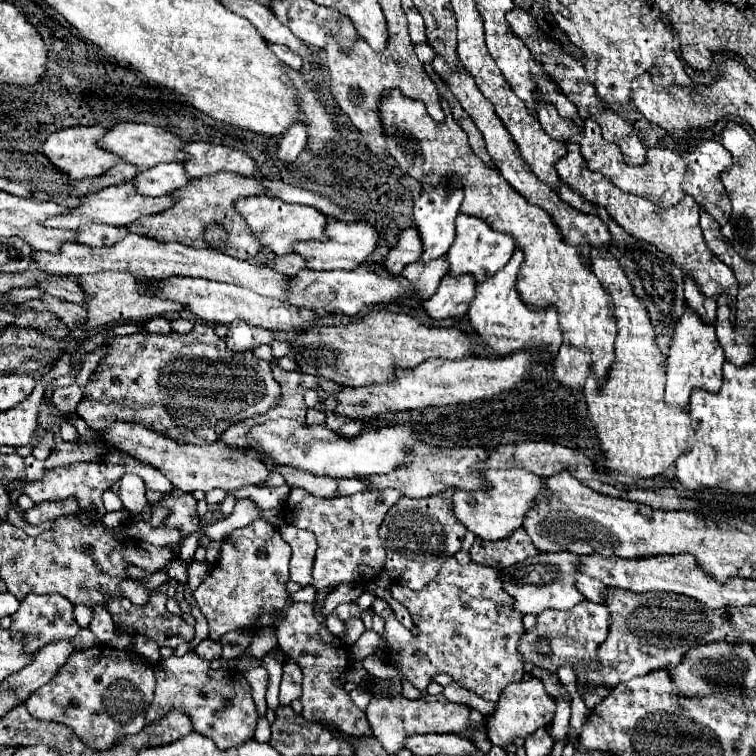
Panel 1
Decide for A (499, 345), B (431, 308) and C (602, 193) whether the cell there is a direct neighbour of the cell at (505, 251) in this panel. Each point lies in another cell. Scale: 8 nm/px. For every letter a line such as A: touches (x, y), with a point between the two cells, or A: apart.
A: touches (498, 270)
B: touches (463, 274)
C: apart

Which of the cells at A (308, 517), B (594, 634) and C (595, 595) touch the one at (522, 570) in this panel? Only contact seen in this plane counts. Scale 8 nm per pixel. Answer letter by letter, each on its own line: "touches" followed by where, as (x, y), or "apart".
A: apart
B: touches (560, 609)
C: touches (578, 588)

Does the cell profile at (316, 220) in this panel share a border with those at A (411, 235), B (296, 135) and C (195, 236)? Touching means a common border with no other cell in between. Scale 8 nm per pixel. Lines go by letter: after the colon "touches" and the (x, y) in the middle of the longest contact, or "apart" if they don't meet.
A: apart
B: apart
C: touches (244, 218)

